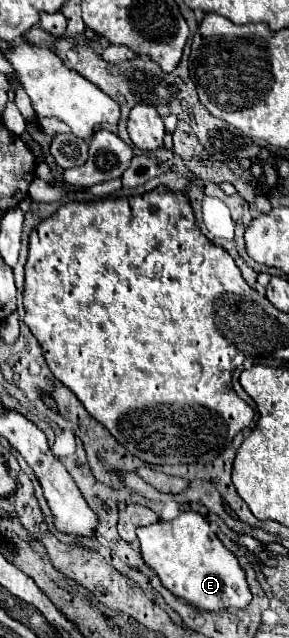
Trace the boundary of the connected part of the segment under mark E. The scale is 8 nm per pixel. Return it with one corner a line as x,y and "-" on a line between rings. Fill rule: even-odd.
193,511
179,513
171,521
139,527
137,537
141,543
143,561
157,573
161,583
173,595
185,599
195,609
237,611
249,605
251,593
237,557
217,539
203,515

